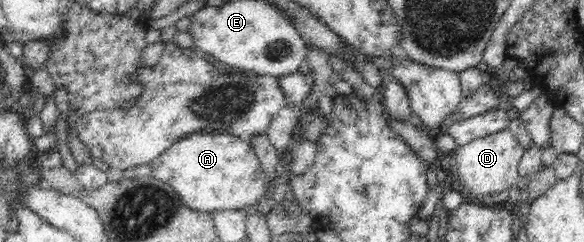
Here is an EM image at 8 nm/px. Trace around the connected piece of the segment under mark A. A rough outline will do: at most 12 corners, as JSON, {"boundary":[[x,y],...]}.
{"boundary":[[194,132],[151,165],[192,210],[255,205],[250,141]]}

